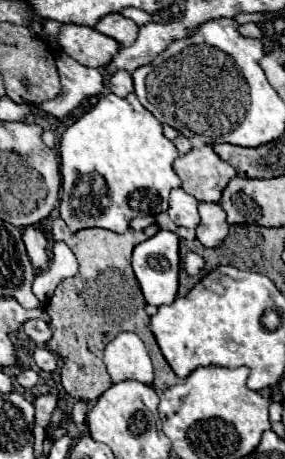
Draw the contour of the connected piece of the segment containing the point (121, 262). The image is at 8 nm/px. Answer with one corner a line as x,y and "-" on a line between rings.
61,218
53,220
53,242
65,242
79,260
79,272
59,282
55,294
45,308
51,316
49,326
53,330
49,348
55,350
55,354
59,354
63,360
63,366
59,370
61,384
73,398
95,402
111,386
111,376
103,366
103,348
107,346
111,336
125,330
139,334
139,338
145,342
155,366
153,388
157,392
163,392
165,388
181,382
181,378
163,358
153,338
153,332
149,328
149,316
145,314
145,300
131,268
133,248
155,236
159,230
159,224
151,224
143,232
135,232
129,228
125,234
117,234
105,228
85,228
79,232
71,232

